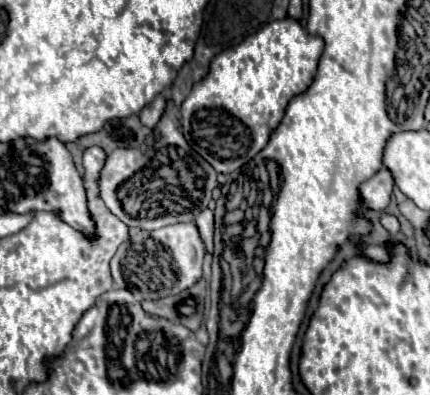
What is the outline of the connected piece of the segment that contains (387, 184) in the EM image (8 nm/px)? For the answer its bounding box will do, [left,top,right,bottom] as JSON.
[359,169,393,209]

